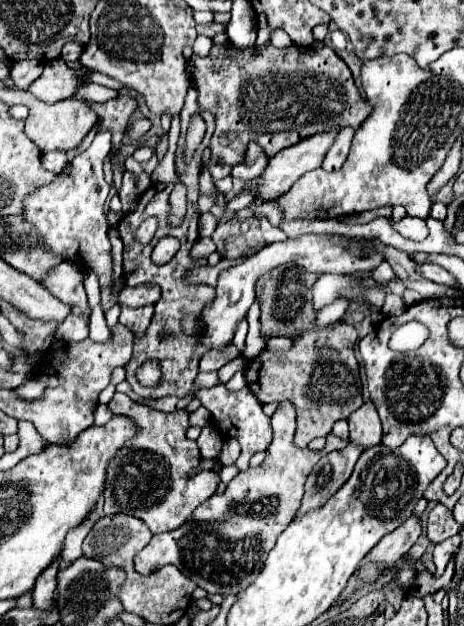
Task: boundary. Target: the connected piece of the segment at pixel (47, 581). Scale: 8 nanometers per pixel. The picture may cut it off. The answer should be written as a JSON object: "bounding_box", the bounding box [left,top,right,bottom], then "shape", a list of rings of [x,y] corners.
{"bounding_box":[34,557,60,609],"shape":[[[60,557],[54,559],[54,563],[48,565],[46,571],[40,573],[36,585],[34,585],[34,605],[36,609],[48,609],[50,601],[54,597],[54,589],[56,589],[56,575],[60,571]]]}

